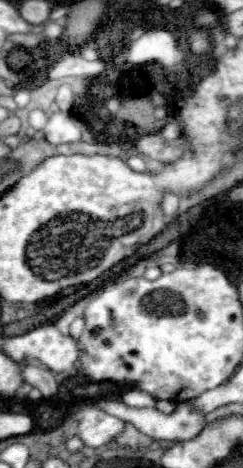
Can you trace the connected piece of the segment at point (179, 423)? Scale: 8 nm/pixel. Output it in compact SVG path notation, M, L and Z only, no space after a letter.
M98 400L98 408L104 408L104 412L134 424L140 432L148 434L154 440L166 440L166 442L180 442L190 440L196 436L204 426L204 414L192 410L186 404L178 404L172 414L162 414L156 408L128 408L118 400Z

